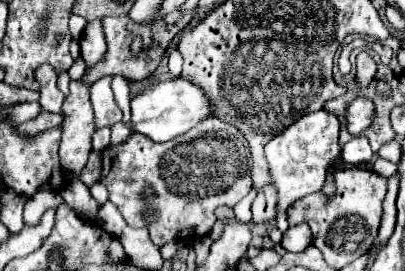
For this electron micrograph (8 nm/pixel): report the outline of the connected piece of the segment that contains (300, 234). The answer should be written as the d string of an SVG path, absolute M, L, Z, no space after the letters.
M306 223L288 227L288 231L282 235L282 247L286 251L300 253L310 245L312 245L312 235L310 235L310 227L306 227Z

